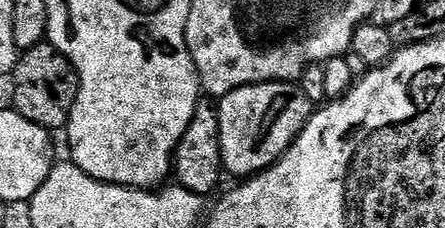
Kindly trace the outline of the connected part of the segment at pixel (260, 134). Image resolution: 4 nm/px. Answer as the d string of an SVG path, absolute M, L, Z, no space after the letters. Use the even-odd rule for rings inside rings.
M274 82L272 84L252 84L243 86L231 94L220 97L217 104L219 114L219 134L221 153L225 163L224 171L236 178L248 178L270 168L276 160L297 141L297 135L305 129L305 123L315 111L315 104L309 100L296 83Z

